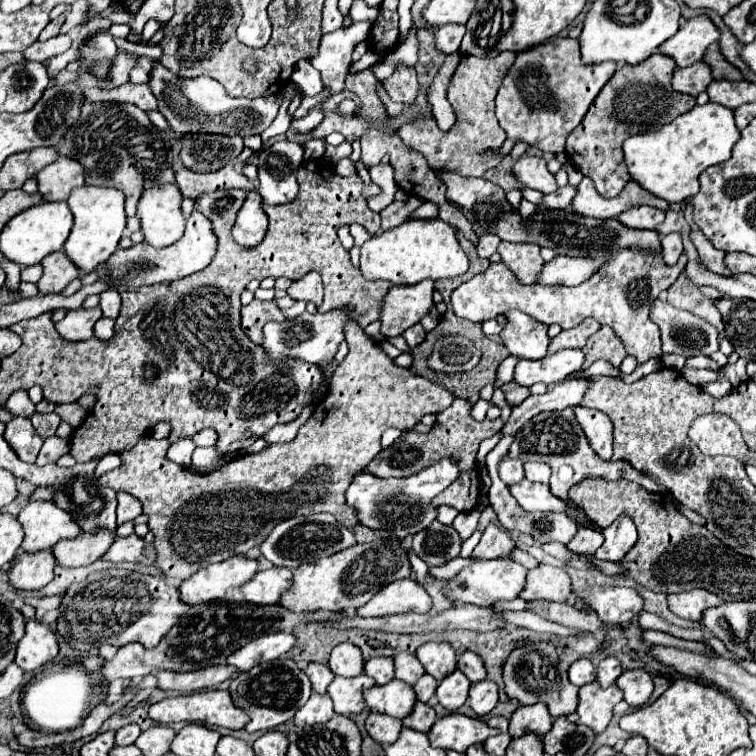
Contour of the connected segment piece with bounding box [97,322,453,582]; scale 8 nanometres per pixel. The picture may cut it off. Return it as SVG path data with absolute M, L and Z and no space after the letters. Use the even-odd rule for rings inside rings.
M349 322L345 338L349 342L349 352L333 374L327 396L317 406L321 408L321 414L313 414L291 442L271 444L261 452L237 456L209 474L195 474L167 458L169 440L141 436L131 450L119 454L121 466L97 480L101 486L109 486L115 492L129 492L143 502L143 514L149 518L149 532L155 536L155 568L159 568L163 576L173 578L173 582L181 582L213 562L259 550L261 540L265 540L265 536L269 536L279 522L301 514L329 512L349 530L353 530L359 526L359 520L357 512L345 504L345 488L349 488L353 476L377 456L381 450L381 434L387 428L409 430L421 420L423 414L439 414L451 406L449 400L453 402L453 394L443 384L431 382L429 378L413 374L409 368L393 364L383 348L371 336L367 336L359 324Z

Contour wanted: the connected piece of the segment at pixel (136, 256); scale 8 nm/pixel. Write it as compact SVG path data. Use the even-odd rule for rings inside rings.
M193 212L187 218L187 230L183 234L181 240L177 240L171 246L165 248L153 248L151 244L133 244L127 250L117 250L109 262L99 264L99 272L103 272L107 276L107 284L109 288L119 290L123 288L143 288L143 286L153 286L153 284L161 284L161 282L171 282L171 280L179 280L185 276L191 276L199 270L205 268L205 264L209 264L215 256L215 248L217 248L217 238L213 234L211 222L201 214L201 212Z

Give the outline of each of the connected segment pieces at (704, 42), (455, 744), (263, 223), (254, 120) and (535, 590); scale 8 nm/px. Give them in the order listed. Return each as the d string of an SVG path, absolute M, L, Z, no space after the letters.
M695 16L681 24L679 32L661 44L661 54L671 56L679 68L695 64L705 54L705 48L721 38L717 26L709 20L709 16Z
M459 712L439 718L429 730L429 740L433 746L457 752L465 752L471 744L485 742L489 736L497 736L497 728L491 728L483 720L469 718Z
M247 192L247 200L237 214L233 238L243 248L255 248L265 238L269 218L263 212L263 200L257 192Z
M153 62L153 76L149 76L149 88L159 100L159 112L165 116L173 132L179 136L187 132L215 132L215 134L239 134L239 136L253 136L261 134L278 114L282 103L280 94L271 94L265 98L231 98L225 88L209 78L179 78L169 72L161 62Z
M539 564L529 570L527 586L521 592L523 600L551 600L551 602L567 602L571 596L571 576L557 566Z

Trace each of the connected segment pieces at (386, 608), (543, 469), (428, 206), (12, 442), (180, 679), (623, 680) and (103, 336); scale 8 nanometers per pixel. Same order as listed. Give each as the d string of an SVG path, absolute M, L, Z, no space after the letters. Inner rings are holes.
M413 578L397 580L381 588L365 606L357 610L359 616L389 616L405 612L429 612L433 598Z
M525 462L525 478L531 482L549 482L549 466L543 462Z
M424 201L422 205L411 214L411 218L426 219L438 216L438 206L432 202Z
M17 416L15 420L11 420L5 428L5 440L9 442L9 446L17 452L17 456L23 462L35 462L43 440L37 436L35 428L31 426L29 418L21 418Z
M219 664L219 666L209 666L193 672L157 672L159 688L165 690L179 690L183 694L197 692L197 690L207 690L213 688L215 684L233 678L237 674L237 668L229 668L229 664Z
M625 670L619 678L617 678L617 686L625 692L625 702L633 708L639 708L643 704L647 704L651 692L653 692L653 680L651 676L641 670Z
M101 318L101 320L95 324L95 336L97 336L99 340L103 340L103 342L111 340L113 334L115 334L113 324L115 324L115 322L113 322L111 318Z

